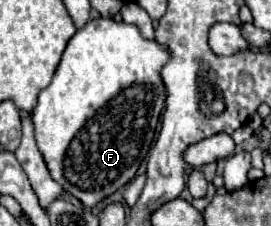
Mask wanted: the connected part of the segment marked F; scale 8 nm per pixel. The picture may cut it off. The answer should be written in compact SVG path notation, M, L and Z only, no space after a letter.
M100 16L88 20L86 26L70 38L52 82L38 96L38 106L32 112L32 120L36 142L44 154L50 176L84 206L92 208L130 182L140 162L146 158L156 136L164 100L168 96L160 76L160 70L168 60L168 46L160 44L156 38L146 40L136 24L116 22L114 18Z

